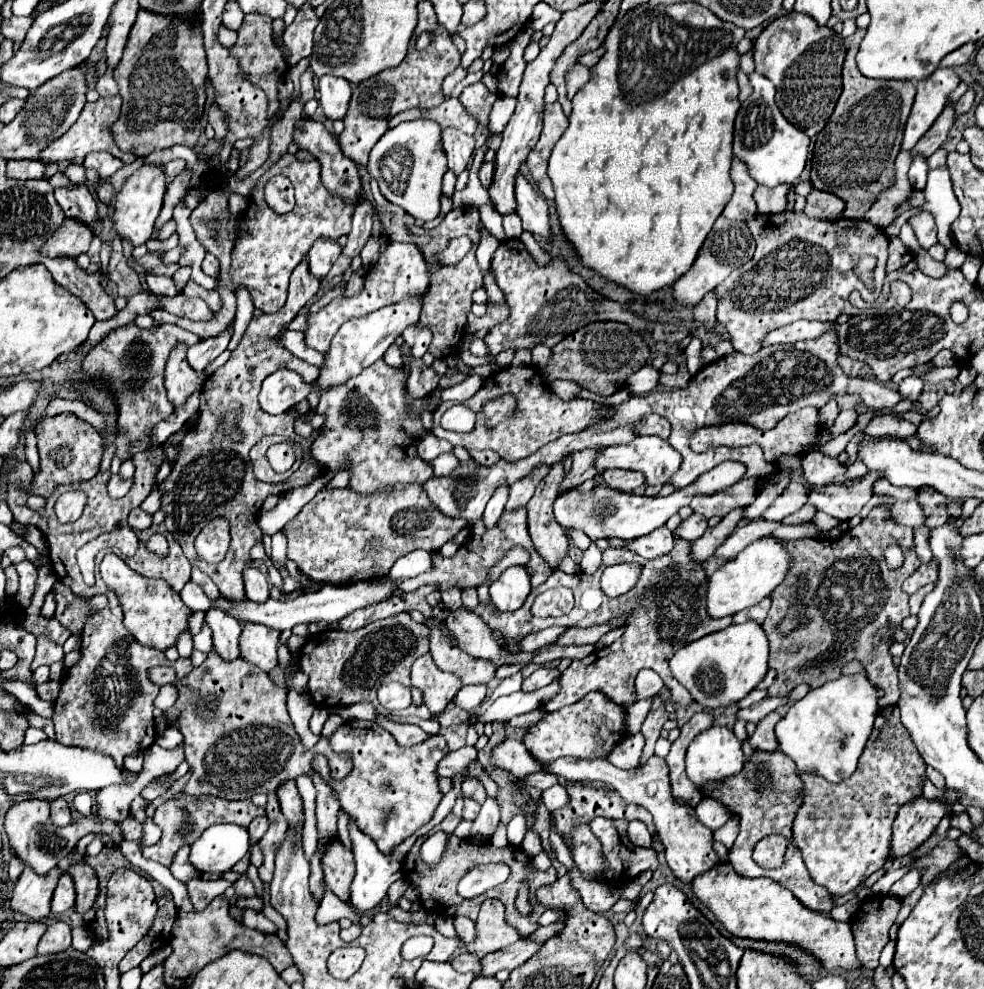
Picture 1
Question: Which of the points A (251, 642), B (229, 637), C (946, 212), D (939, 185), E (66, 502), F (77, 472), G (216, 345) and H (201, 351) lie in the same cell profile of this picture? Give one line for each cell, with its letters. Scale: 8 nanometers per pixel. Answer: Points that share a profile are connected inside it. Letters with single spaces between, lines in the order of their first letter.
A
B
C D
E
F
G H

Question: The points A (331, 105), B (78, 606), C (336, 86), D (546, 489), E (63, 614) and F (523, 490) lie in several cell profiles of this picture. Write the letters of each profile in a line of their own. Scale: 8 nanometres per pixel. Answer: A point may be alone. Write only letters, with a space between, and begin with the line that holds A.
A C
B E
D
F

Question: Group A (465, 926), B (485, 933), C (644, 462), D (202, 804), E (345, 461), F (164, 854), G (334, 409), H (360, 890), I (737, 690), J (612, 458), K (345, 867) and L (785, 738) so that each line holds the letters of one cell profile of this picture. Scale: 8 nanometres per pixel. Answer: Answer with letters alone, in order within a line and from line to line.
A
B
C J
D F
E G
H
I
K
L

